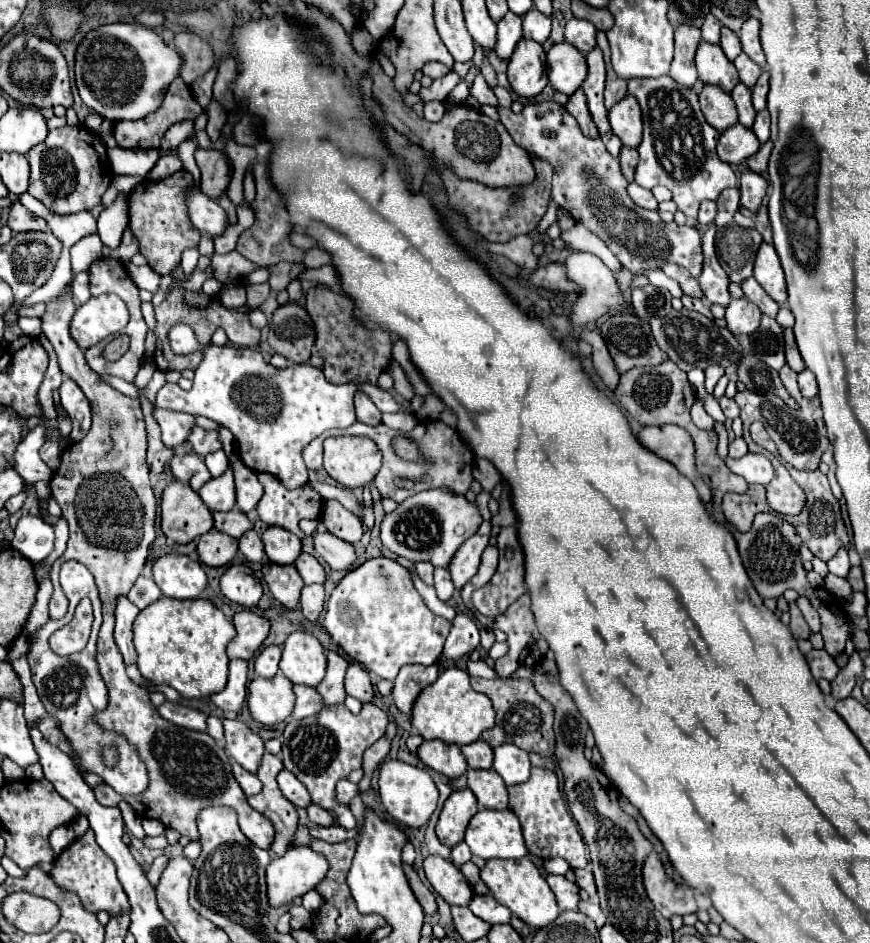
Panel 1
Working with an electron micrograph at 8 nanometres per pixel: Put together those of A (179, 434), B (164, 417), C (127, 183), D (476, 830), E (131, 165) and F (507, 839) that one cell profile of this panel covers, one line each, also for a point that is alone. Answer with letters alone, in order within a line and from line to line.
A B
C
D F
E

